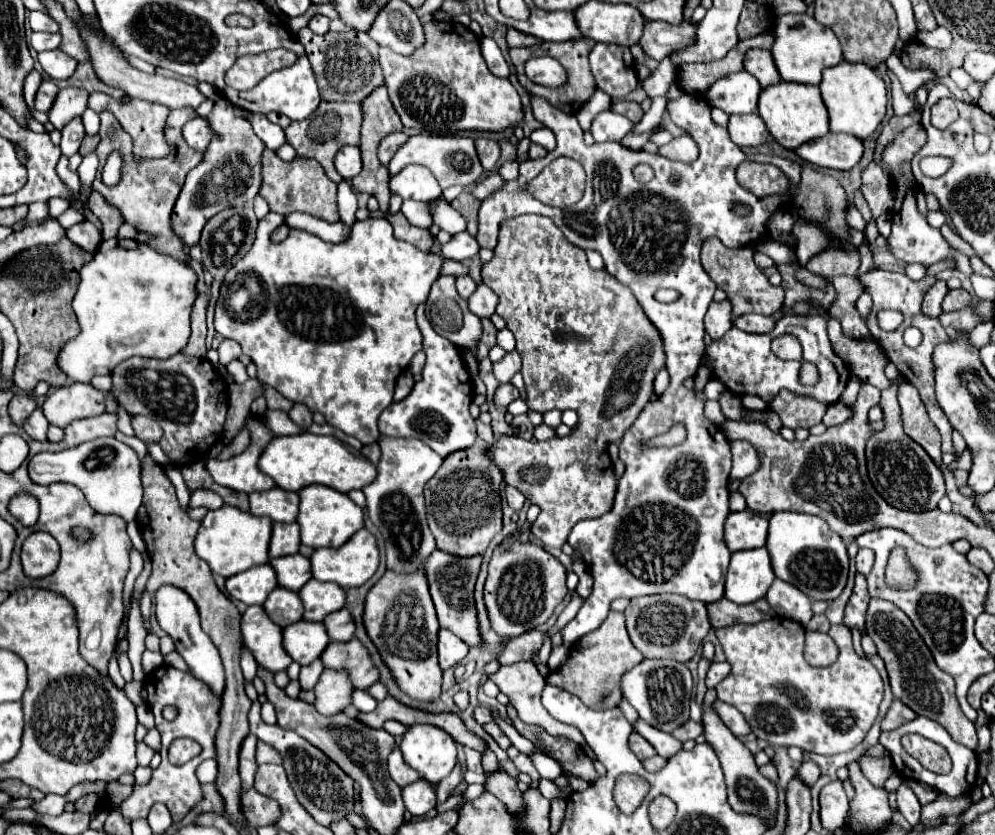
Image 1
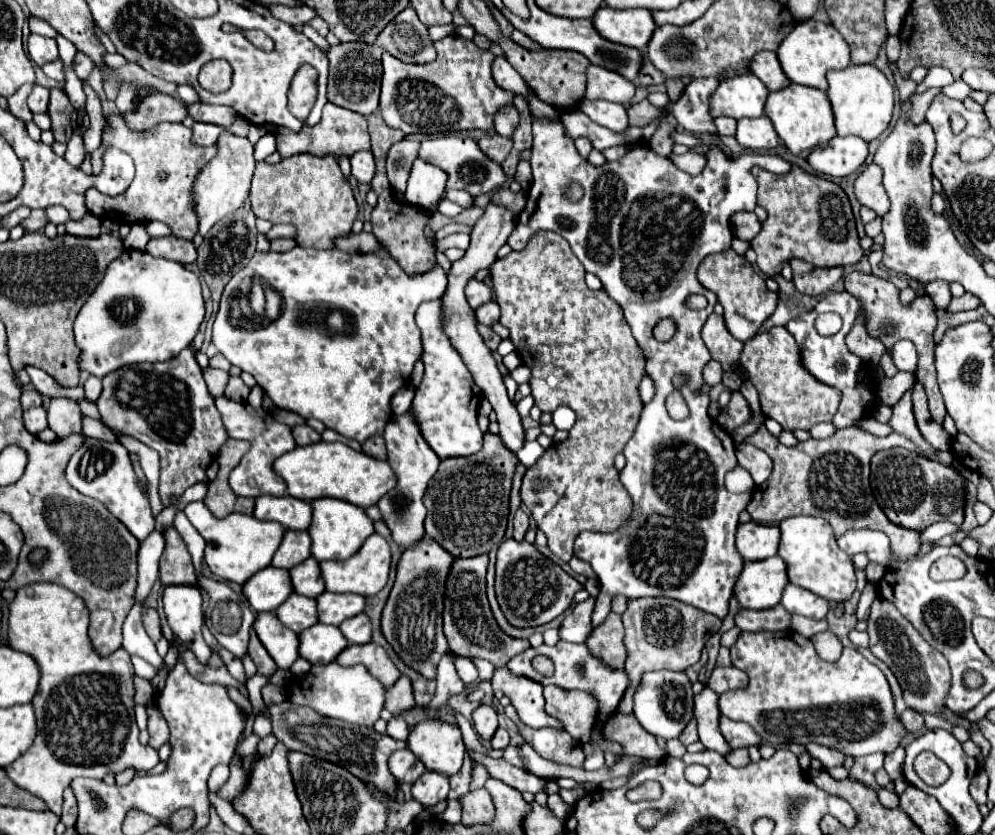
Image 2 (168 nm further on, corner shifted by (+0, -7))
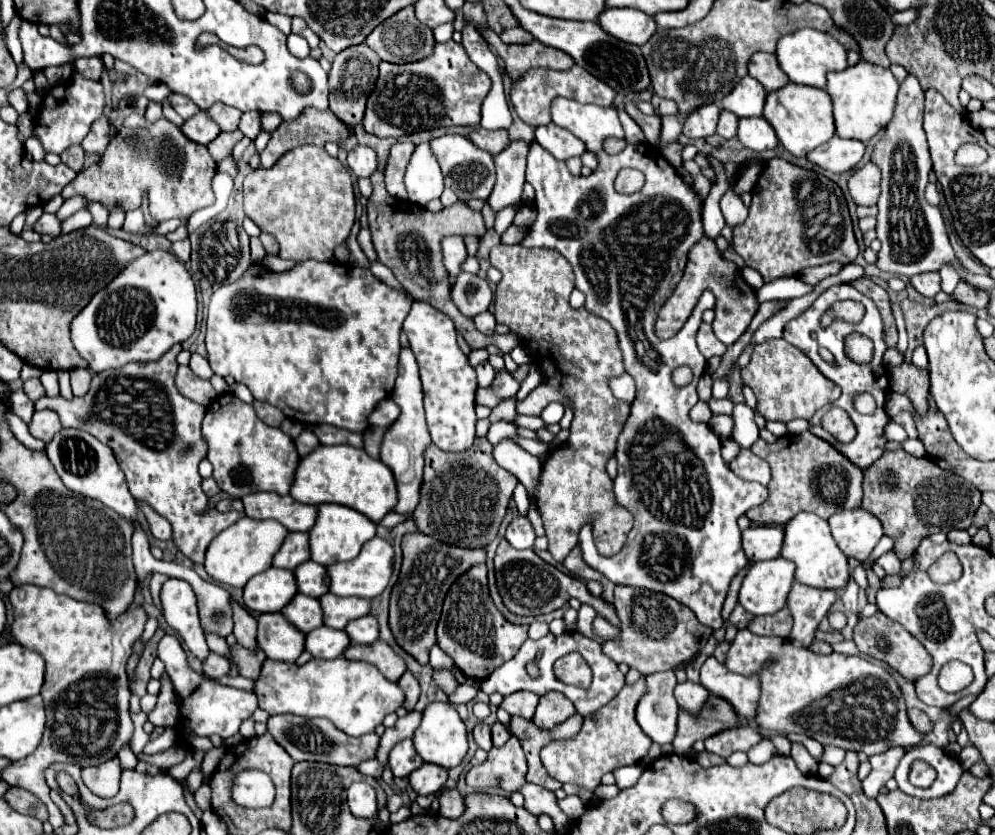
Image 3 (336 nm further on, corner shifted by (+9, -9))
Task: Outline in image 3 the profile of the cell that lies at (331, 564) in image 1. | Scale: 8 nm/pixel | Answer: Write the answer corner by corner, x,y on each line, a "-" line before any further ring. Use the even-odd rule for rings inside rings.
373,537
371,541
367,541
359,553
357,559
347,561
347,563
335,563
327,567
331,585
329,591
341,597
365,597
365,599
373,599
377,595
383,593
383,589
387,587
391,573
393,573
393,547
389,541
381,539
381,537

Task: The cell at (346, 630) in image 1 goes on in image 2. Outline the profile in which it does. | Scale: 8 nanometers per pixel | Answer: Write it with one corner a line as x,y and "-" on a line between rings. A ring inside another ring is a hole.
358,613
356,617
350,617
350,619
342,621
340,631
342,631
342,635
346,637
346,641
350,645
370,641
370,621
368,621
368,617
364,613

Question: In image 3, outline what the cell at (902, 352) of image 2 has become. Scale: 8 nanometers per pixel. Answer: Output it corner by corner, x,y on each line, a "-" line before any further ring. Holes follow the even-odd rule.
891,305
891,309
893,309
895,321
897,321
898,329
897,349
899,349
901,353
905,353
905,349
907,349
908,347
908,336
906,332
904,317
903,315
901,315
901,309
899,309
899,305

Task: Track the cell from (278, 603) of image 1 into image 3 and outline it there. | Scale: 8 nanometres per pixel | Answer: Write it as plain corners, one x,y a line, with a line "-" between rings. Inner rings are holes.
297,593
293,597
293,601
283,607
281,611
295,627
299,627
299,631
303,633
309,633
317,627
323,625
323,609
321,609
321,603
319,599
315,597
309,597
309,595
301,595

